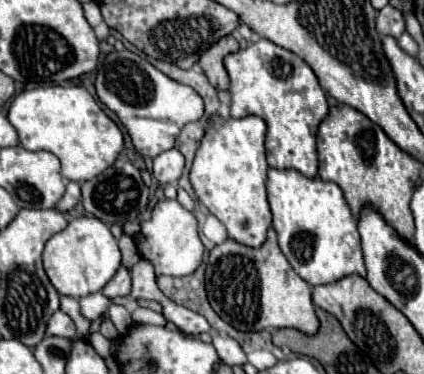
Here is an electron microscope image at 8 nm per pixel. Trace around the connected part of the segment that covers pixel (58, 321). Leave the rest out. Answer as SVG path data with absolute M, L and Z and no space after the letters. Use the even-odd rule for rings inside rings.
M57 310L51 318L49 318L49 324L47 324L47 336L61 336L61 338L75 338L75 324L73 320Z

